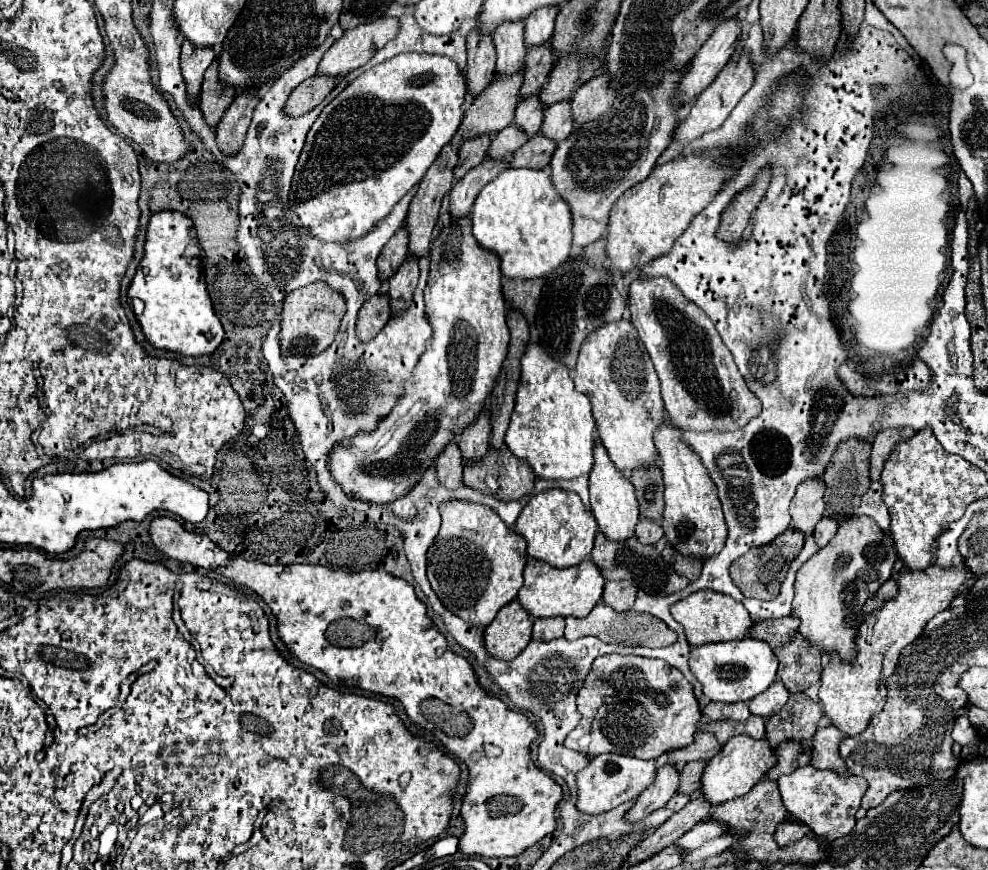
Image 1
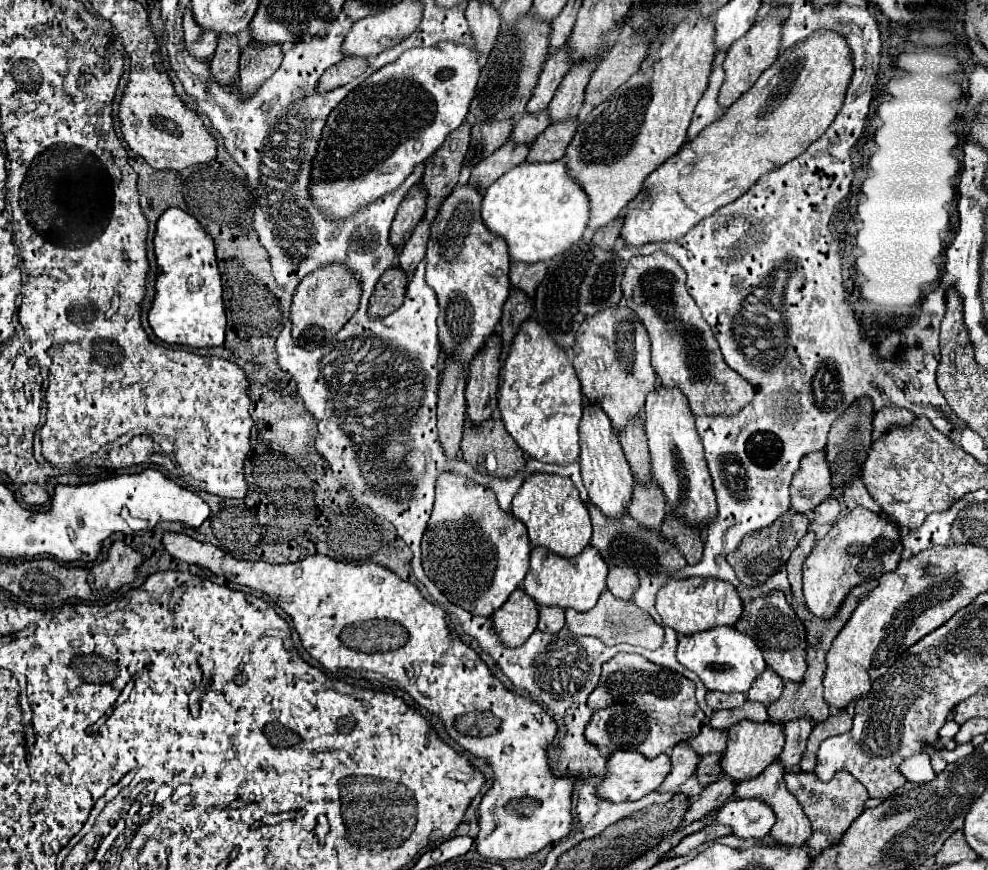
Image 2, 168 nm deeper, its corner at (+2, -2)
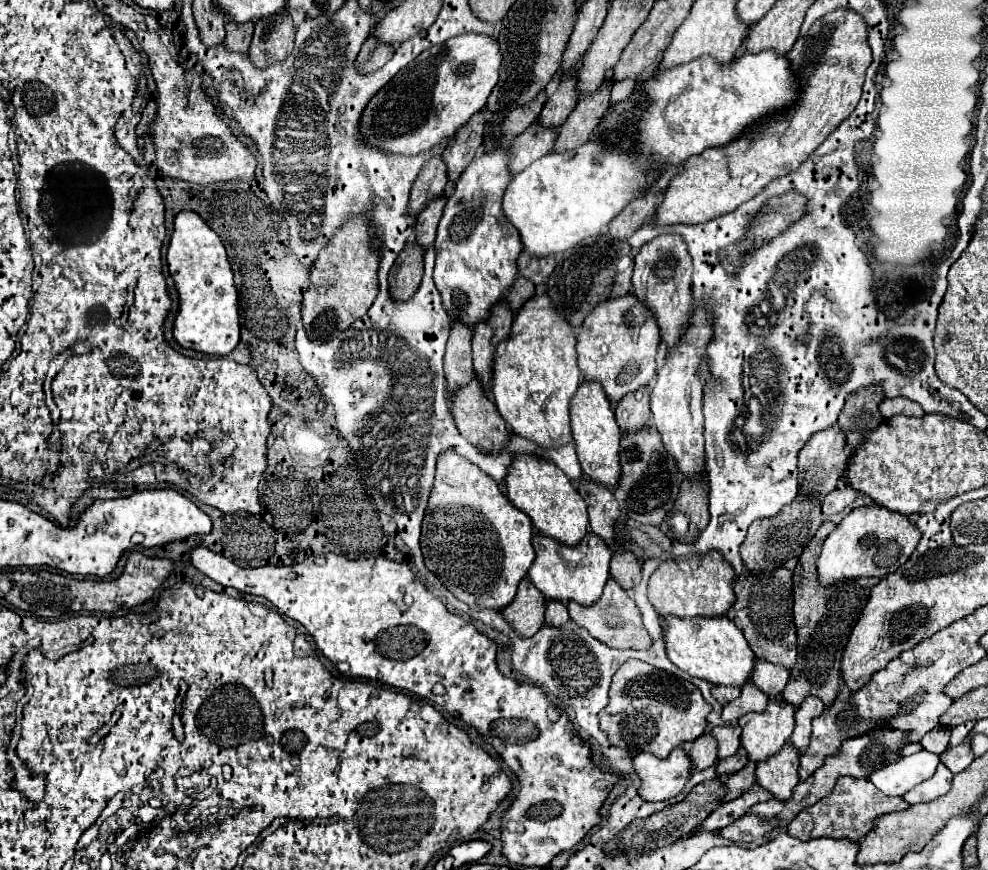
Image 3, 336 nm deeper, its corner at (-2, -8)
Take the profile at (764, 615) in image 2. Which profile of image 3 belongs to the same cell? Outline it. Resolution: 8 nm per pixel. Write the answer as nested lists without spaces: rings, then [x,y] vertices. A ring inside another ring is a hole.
[[[778,567],[772,573],[758,573],[748,577],[734,579],[736,601],[728,609],[726,617],[736,623],[736,627],[744,633],[750,649],[758,659],[794,667],[796,663],[796,627],[792,617],[792,571],[786,567]]]

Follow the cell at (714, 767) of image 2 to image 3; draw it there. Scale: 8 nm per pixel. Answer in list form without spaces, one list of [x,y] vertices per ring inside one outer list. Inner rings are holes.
[[[740,747],[740,749],[736,751],[736,755],[726,757],[726,759],[720,759],[720,761],[716,763],[716,771],[718,771],[720,777],[728,777],[728,775],[740,771],[746,763],[748,763],[748,757],[744,755],[744,749]]]

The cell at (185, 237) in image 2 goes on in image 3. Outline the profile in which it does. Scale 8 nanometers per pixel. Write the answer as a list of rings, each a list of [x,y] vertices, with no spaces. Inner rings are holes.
[[[180,211],[176,215],[168,247],[168,267],[180,295],[180,311],[174,321],[176,341],[184,349],[198,353],[228,355],[240,341],[238,289],[220,237],[198,213]]]

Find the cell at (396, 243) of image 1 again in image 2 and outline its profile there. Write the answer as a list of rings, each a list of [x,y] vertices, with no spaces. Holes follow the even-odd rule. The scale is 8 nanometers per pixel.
[[[418,183],[408,191],[408,197],[400,203],[400,209],[394,217],[394,223],[390,229],[390,241],[392,241],[394,249],[400,249],[408,241],[414,225],[418,225],[422,221],[424,211],[426,211],[426,199],[424,199],[424,191]]]

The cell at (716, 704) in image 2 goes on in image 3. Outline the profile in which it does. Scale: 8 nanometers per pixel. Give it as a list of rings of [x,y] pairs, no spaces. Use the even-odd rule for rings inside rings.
[[[712,685],[712,695],[714,699],[724,707],[726,703],[734,701],[740,697],[740,689],[738,687],[722,687],[722,685]]]

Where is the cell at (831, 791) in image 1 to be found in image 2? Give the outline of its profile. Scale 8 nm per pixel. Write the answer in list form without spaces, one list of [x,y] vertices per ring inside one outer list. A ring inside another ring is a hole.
[[[838,771],[830,781],[820,781],[816,773],[786,773],[784,783],[812,823],[812,837],[808,839],[808,847],[814,853],[836,845],[840,837],[848,831],[852,821],[864,811],[864,801],[868,799],[868,791],[864,789],[864,785],[856,781],[848,771]]]

